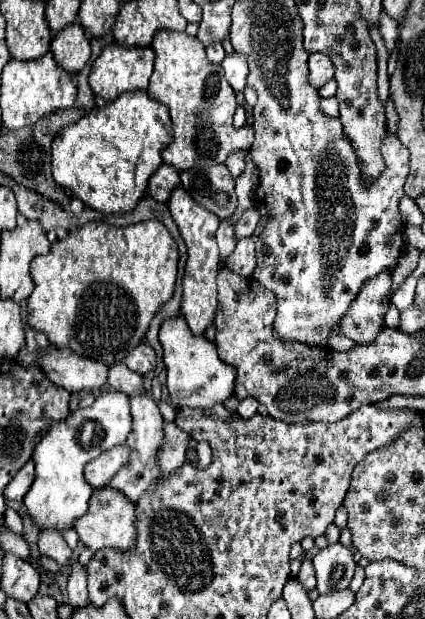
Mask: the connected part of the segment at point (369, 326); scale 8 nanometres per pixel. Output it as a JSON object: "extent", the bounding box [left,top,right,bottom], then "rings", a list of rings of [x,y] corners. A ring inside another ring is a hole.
{"extent":[338,273,390,343],"rings":[[[382,273],[368,281],[360,295],[354,299],[352,307],[346,311],[338,333],[348,339],[362,343],[372,343],[376,333],[384,327],[384,313],[388,309],[386,293],[390,289],[390,273]]]}

